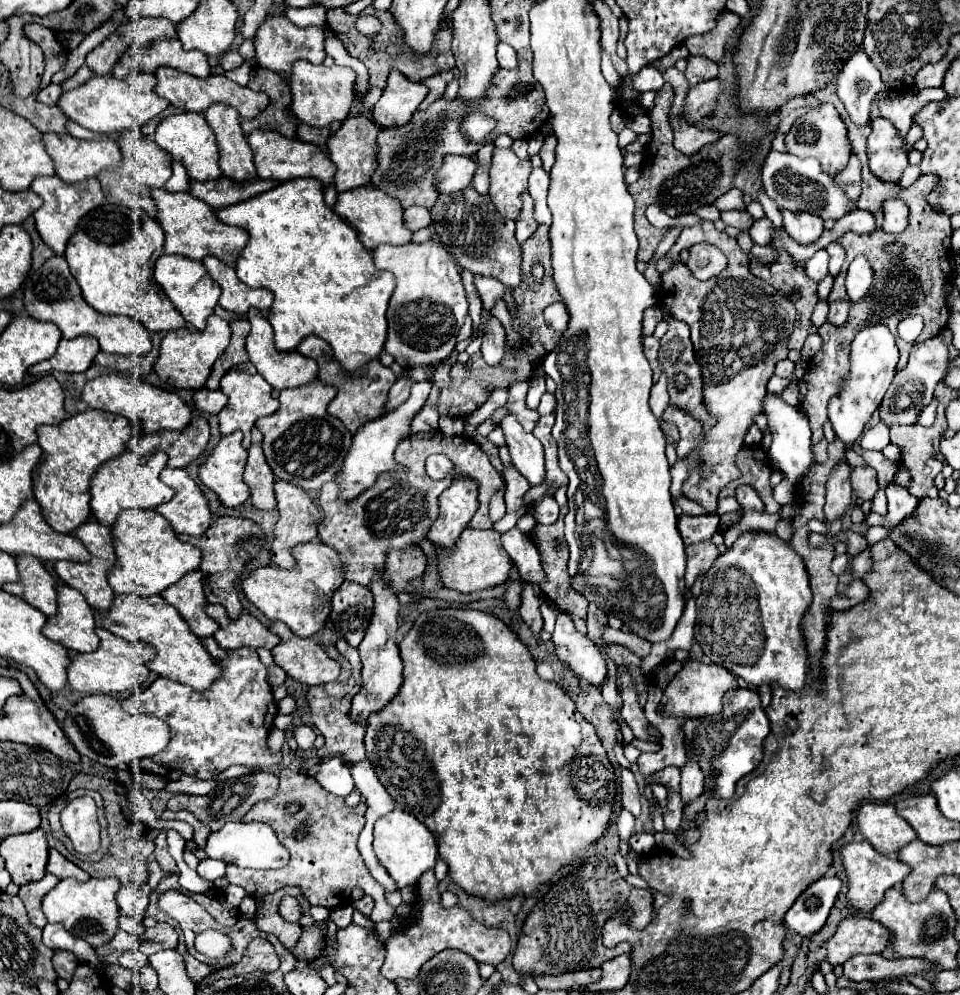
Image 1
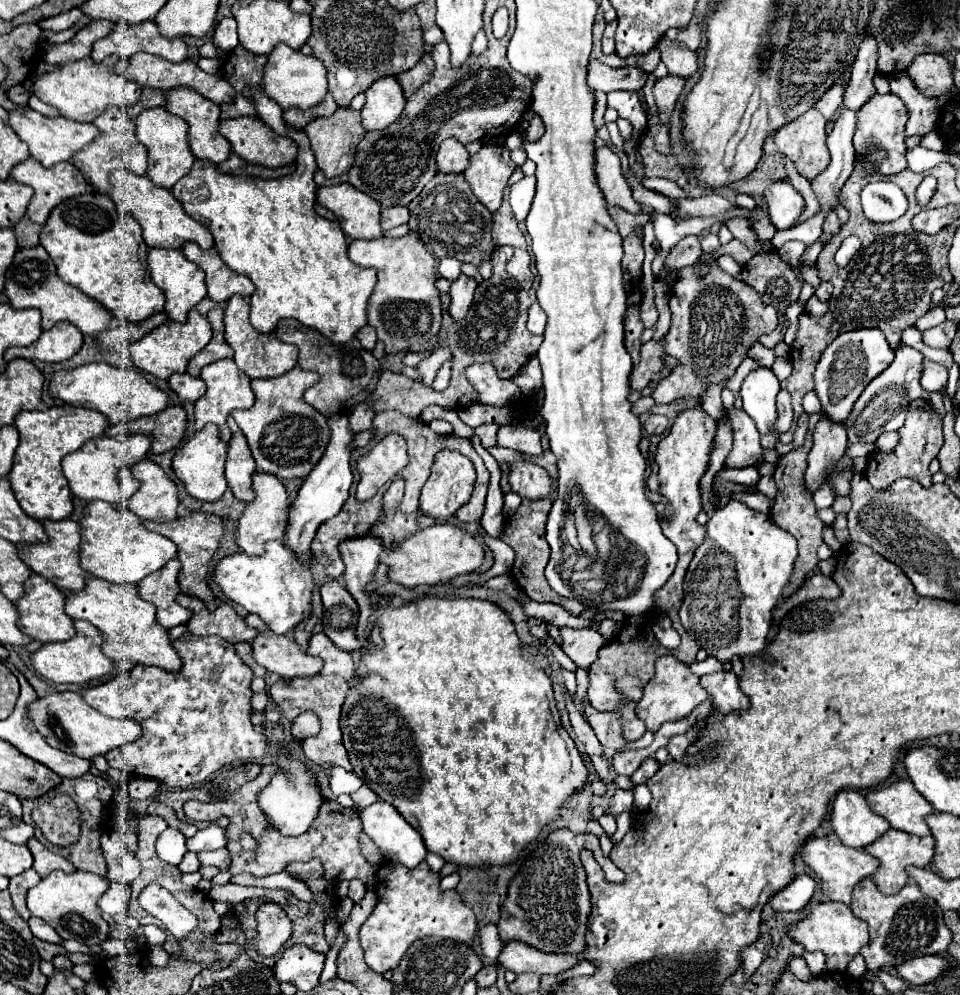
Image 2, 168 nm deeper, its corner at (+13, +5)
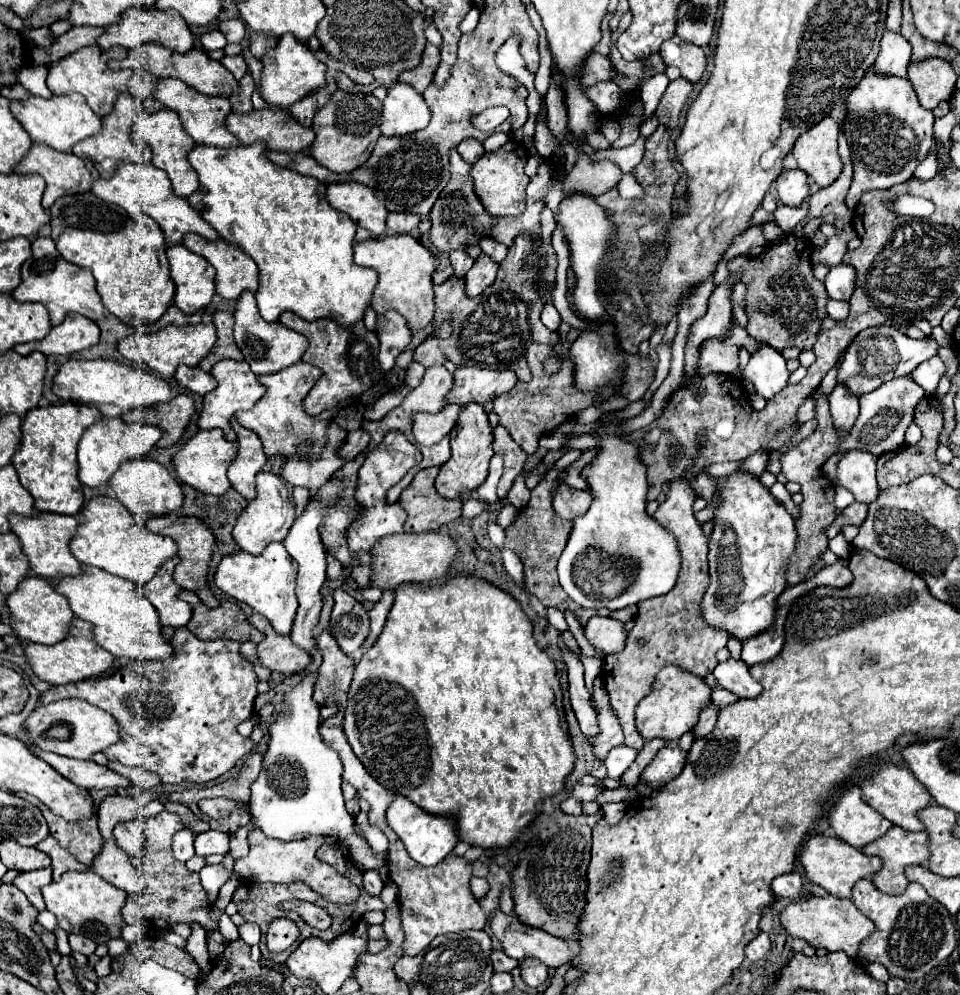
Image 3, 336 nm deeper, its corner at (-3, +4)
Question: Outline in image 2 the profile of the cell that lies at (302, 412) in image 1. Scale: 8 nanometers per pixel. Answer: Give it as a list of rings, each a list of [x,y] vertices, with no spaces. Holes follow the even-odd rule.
[[[298,366],[278,378],[252,380],[256,404],[248,410],[234,410],[232,418],[244,432],[260,470],[282,480],[304,480],[324,456],[330,440],[328,420],[304,402],[304,390],[318,384],[318,380],[320,376],[316,372]]]

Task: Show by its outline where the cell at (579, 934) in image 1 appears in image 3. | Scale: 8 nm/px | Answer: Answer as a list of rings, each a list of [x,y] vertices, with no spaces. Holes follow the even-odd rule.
[[[554,811],[552,815],[538,815],[534,821],[536,833],[530,843],[528,855],[524,855],[518,863],[516,869],[512,869],[512,883],[514,883],[514,893],[512,899],[516,903],[514,911],[518,919],[526,925],[544,929],[556,937],[562,939],[578,939],[578,919],[582,915],[582,907],[586,903],[586,869],[590,863],[590,839],[592,839],[592,827],[602,819],[602,811],[594,815],[566,815],[562,811]]]

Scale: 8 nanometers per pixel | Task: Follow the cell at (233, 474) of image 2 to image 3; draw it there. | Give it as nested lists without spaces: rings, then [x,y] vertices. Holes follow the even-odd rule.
[[[234,417],[230,419],[230,425],[238,435],[238,439],[236,439],[238,441],[238,453],[236,453],[236,459],[232,461],[232,465],[228,467],[228,479],[230,479],[232,487],[244,499],[250,501],[256,497],[254,477],[256,477],[256,473],[262,471],[262,467],[266,463],[266,455],[262,451],[262,443],[260,443],[256,433],[240,427]]]

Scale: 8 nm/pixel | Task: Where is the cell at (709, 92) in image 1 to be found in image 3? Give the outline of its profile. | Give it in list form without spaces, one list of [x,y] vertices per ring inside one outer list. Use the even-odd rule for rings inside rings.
[[[676,79],[676,81],[670,81],[666,93],[662,95],[660,103],[658,103],[658,109],[656,109],[656,117],[658,121],[666,127],[666,129],[674,129],[678,125],[678,119],[680,119],[680,111],[682,107],[686,105],[686,99],[688,99],[688,93],[692,91],[692,83],[686,81],[686,79]]]

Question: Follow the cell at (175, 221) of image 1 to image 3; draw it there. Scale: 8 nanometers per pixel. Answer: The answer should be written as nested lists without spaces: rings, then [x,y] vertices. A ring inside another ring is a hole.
[[[122,163],[116,173],[110,179],[96,179],[92,183],[92,193],[96,193],[96,197],[100,197],[102,201],[108,203],[116,203],[122,209],[126,209],[132,217],[136,217],[138,213],[150,215],[160,229],[164,231],[166,243],[180,243],[184,233],[196,233],[208,241],[214,241],[218,237],[218,233],[186,203],[186,199],[176,197],[172,193],[170,181],[166,177],[164,171],[160,171],[154,165],[144,165],[144,163]]]

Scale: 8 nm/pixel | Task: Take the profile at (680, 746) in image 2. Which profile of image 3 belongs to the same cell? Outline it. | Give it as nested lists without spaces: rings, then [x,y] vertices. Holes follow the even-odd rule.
[[[710,701],[710,703],[706,705],[706,709],[700,711],[700,721],[698,721],[698,725],[694,727],[696,737],[706,737],[706,735],[714,729],[716,719],[718,719],[718,709],[716,709],[716,705],[712,705],[712,701]]]

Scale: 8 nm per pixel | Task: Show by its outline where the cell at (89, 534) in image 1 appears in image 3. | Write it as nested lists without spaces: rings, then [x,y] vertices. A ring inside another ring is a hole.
[[[34,513],[32,517],[12,515],[10,517],[10,531],[18,537],[22,545],[22,553],[26,555],[30,569],[48,581],[60,581],[62,577],[74,577],[80,573],[80,561],[70,553],[68,541],[78,529],[78,519],[70,515],[58,513]]]

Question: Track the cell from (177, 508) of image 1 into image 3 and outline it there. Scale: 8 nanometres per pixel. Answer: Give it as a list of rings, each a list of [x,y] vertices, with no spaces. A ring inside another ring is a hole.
[[[140,457],[136,461],[126,461],[120,465],[120,469],[112,475],[112,481],[108,483],[116,495],[116,499],[138,519],[138,523],[144,523],[148,517],[154,515],[168,515],[172,511],[178,511],[182,507],[182,487],[176,483],[176,479],[156,461]]]

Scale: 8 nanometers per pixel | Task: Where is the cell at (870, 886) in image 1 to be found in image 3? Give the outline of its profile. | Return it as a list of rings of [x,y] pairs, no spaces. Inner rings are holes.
[[[812,835],[802,853],[800,853],[800,863],[806,871],[806,877],[824,887],[828,893],[832,893],[834,897],[850,897],[852,895],[852,887],[858,879],[864,879],[864,877],[870,877],[874,875],[880,867],[882,867],[882,861],[878,857],[870,857],[870,855],[864,855],[860,853],[860,849],[856,847],[850,847],[848,843],[844,843],[842,839],[838,837],[826,837],[826,835]]]

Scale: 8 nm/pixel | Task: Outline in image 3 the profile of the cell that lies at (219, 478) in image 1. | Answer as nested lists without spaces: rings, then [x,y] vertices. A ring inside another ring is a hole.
[[[210,429],[210,431],[198,431],[194,437],[190,437],[180,451],[174,453],[172,465],[178,475],[178,479],[198,491],[212,493],[212,495],[224,495],[226,489],[230,487],[228,481],[228,465],[236,457],[236,443],[228,443],[222,435],[222,429]]]

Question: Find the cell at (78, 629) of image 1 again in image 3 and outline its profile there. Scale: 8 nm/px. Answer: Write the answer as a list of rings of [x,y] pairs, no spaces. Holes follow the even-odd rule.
[[[26,577],[20,583],[20,589],[8,595],[6,605],[8,605],[8,623],[18,637],[30,643],[42,643],[42,645],[52,645],[68,637],[68,625],[74,619],[72,609],[68,607],[66,597],[56,593],[52,585],[46,583],[42,577]]]

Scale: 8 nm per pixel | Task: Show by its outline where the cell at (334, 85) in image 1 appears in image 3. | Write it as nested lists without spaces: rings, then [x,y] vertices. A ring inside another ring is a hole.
[[[292,33],[284,35],[278,39],[278,45],[274,49],[270,49],[262,59],[262,77],[258,83],[258,91],[260,95],[264,95],[264,101],[268,105],[278,105],[288,109],[292,103],[300,101],[302,97],[306,97],[310,91],[320,89],[326,83],[324,71],[326,67],[314,57],[314,53],[296,37],[292,37]]]

